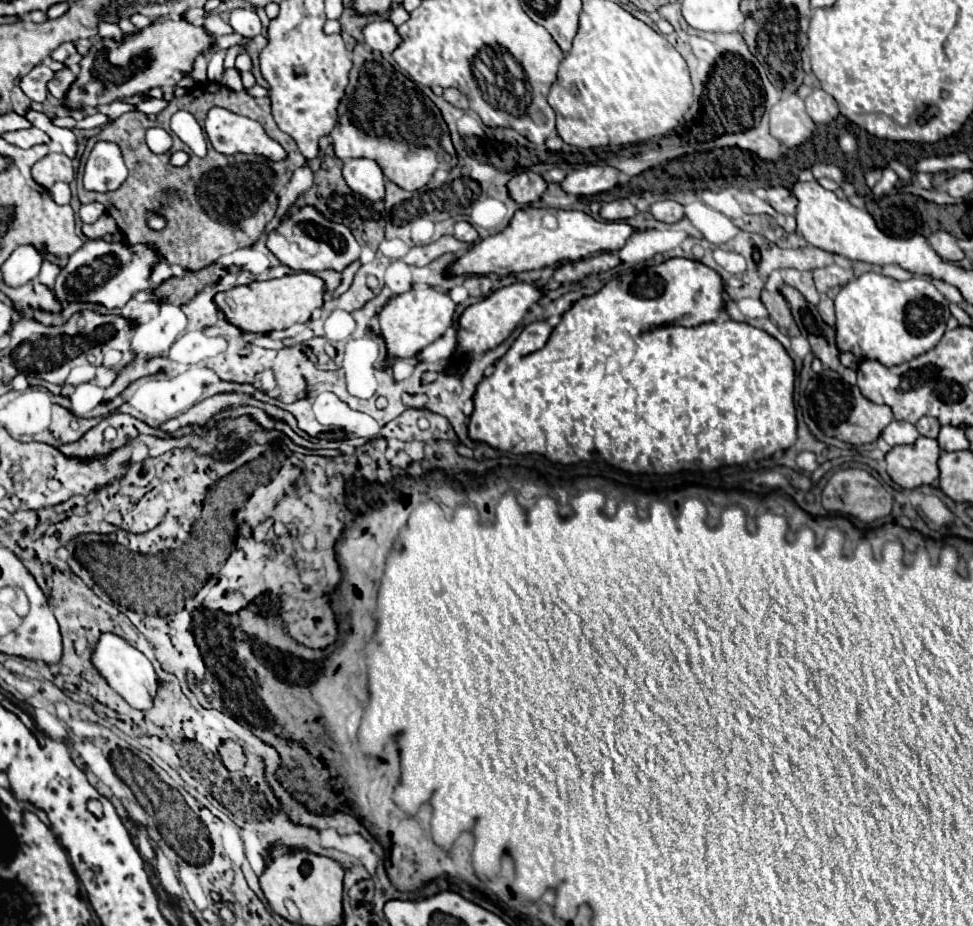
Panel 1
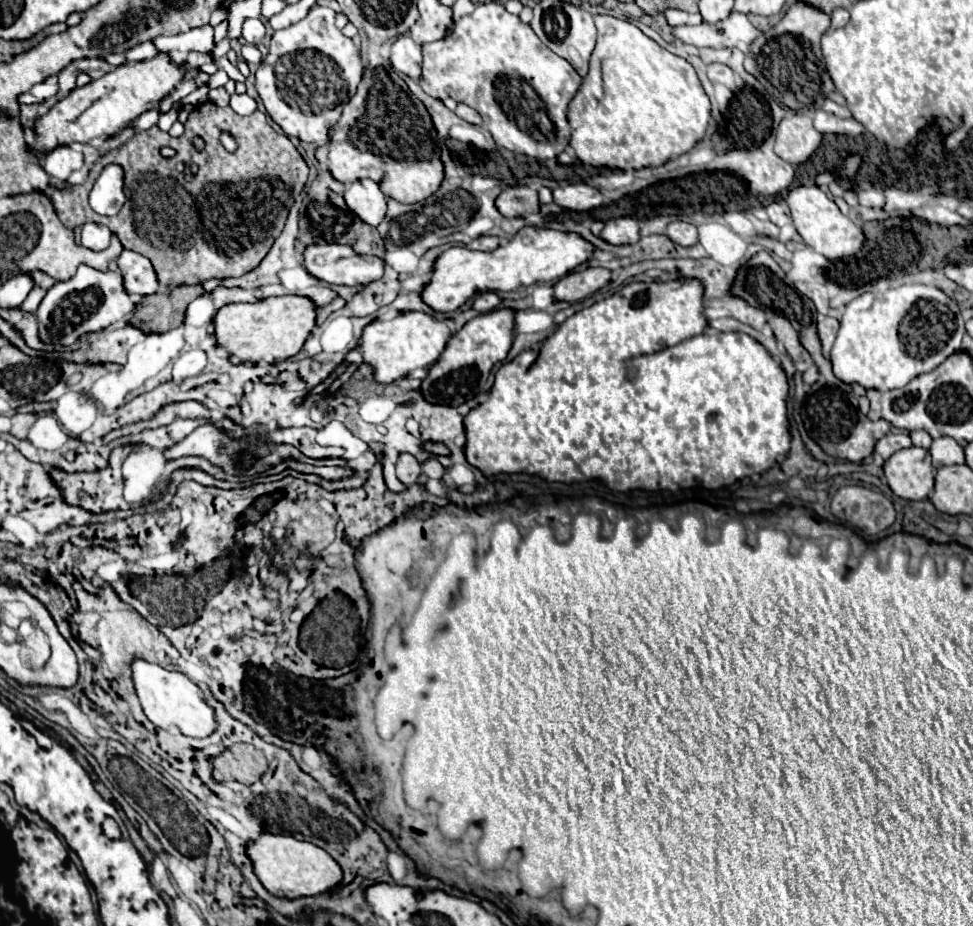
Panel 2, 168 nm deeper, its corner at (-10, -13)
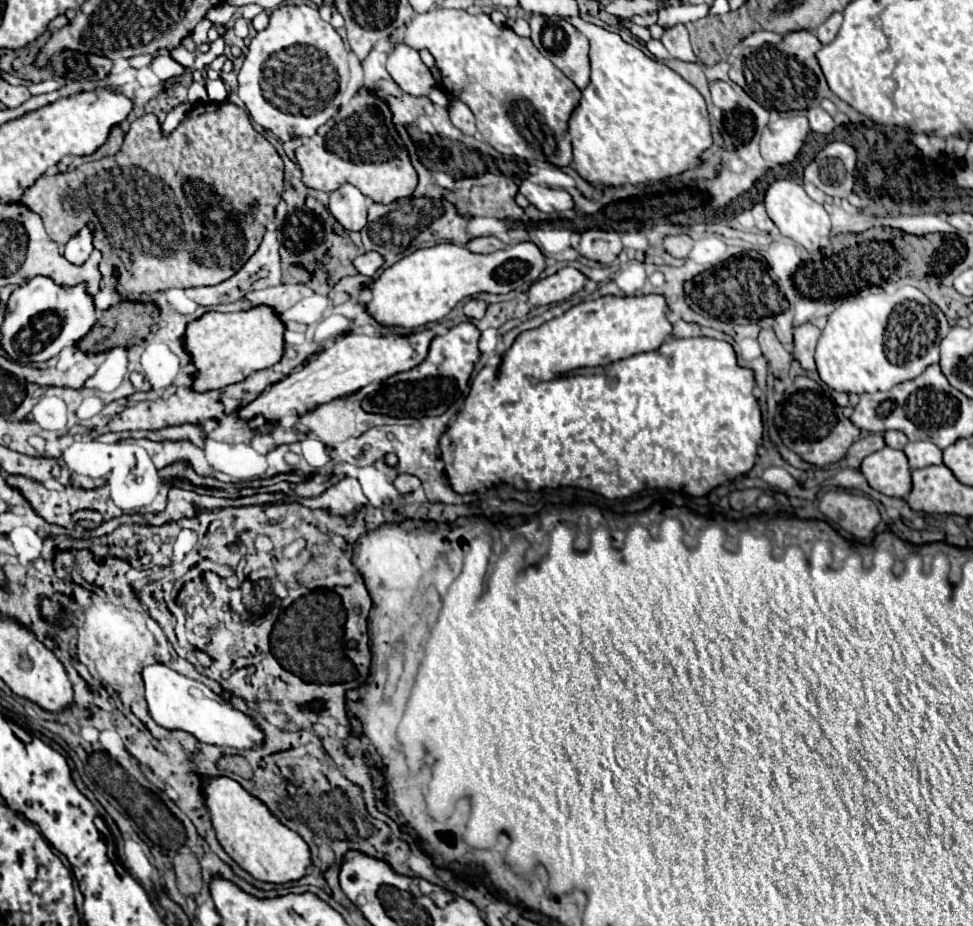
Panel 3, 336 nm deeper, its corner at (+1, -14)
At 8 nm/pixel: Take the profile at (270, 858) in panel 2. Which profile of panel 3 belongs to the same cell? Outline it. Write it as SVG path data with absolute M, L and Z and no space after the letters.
M201 776L201 798L209 810L211 824L215 836L223 850L253 878L273 884L285 884L291 880L299 880L305 876L311 866L309 846L295 834L287 830L273 814L259 802L259 798L251 798L247 790L229 776Z

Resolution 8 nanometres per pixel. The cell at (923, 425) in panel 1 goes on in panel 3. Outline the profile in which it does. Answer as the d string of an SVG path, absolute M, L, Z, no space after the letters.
M885 432L883 438L885 438L885 444L887 444L889 448L903 450L903 446L907 444L907 436L905 436L903 432Z

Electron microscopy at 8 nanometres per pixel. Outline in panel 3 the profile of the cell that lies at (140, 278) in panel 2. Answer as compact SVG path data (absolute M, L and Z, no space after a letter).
M103 288L99 294L95 294L93 296L93 304L95 304L95 310L97 312L103 312L103 310L107 310L111 304L115 304L119 300L119 294L117 294L117 290L115 288Z

